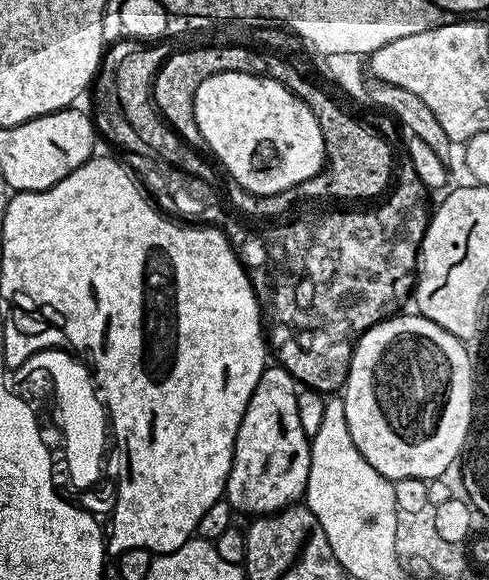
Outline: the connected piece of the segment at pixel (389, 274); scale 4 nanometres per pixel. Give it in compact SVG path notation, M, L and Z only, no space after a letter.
M404 159L401 160L401 165L399 162L395 166L394 184L391 186L390 192L375 203L341 204L339 200L313 200L311 203L301 204L301 209L294 211L292 209L280 221L282 222L281 225L268 225L265 229L256 229L253 233L240 233L237 237L234 237L235 244L238 246L240 263L244 266L244 272L248 275L248 282L252 285L256 302L260 304L262 325L266 330L266 341L271 352L275 354L278 351L298 351L306 345L307 337L314 335L314 333L320 333L320 331L324 333L324 339L326 339L324 349L332 349L334 343L356 343L367 329L374 327L379 321L386 321L389 317L399 314L403 310L400 308L403 307L404 300L407 297L409 300L414 293L414 274L418 269L420 244L424 242L430 220L428 197L430 197L430 191L422 183L422 179L418 179L418 171L414 171L410 162Z

